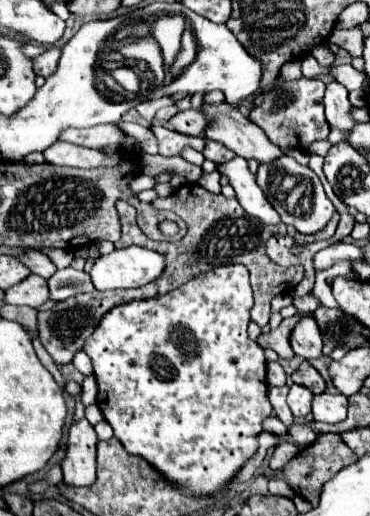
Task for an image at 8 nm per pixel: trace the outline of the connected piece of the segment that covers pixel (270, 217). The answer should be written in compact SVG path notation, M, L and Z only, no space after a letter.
M234 156L232 160L220 164L218 170L230 178L230 184L232 184L234 190L236 190L236 198L238 198L240 206L242 206L250 216L262 220L262 222L268 224L268 226L282 222L280 216L278 216L278 212L272 208L272 204L266 200L264 192L262 192L260 186L256 184L256 178L250 174L248 164L246 164L244 158Z

